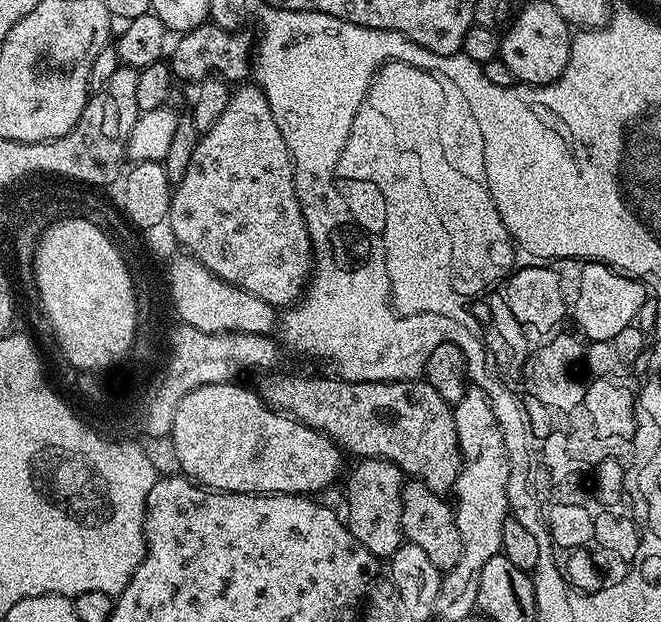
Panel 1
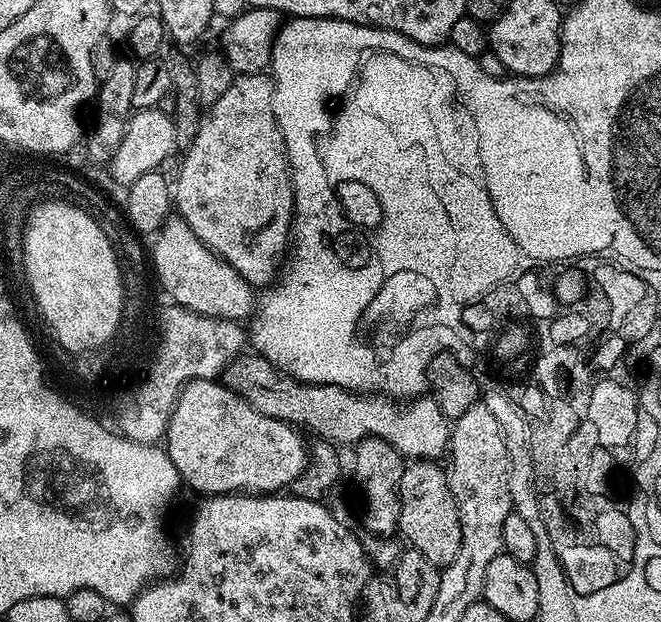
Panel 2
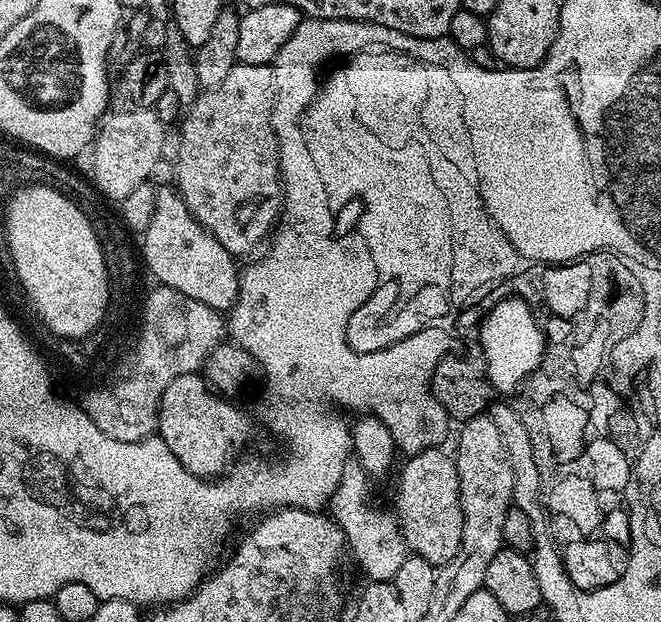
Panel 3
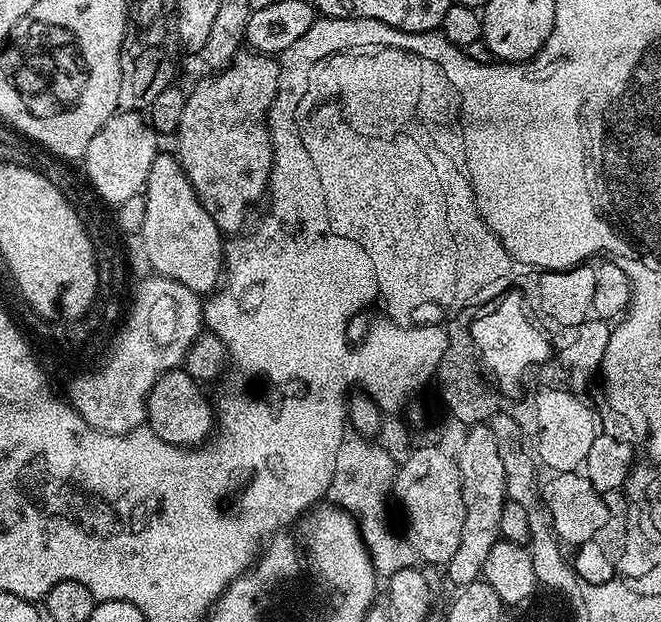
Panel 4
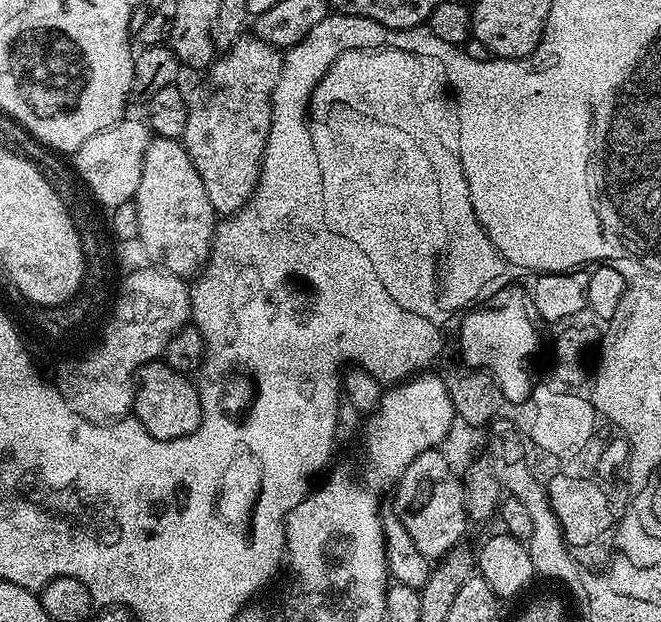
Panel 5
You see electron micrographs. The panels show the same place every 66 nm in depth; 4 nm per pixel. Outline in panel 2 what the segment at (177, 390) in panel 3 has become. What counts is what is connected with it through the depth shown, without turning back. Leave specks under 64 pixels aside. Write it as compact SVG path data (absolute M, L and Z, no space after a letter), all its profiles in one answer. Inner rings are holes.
M219 379L191 380L181 390L180 396L176 399L174 410L170 414L166 437L166 451L170 462L174 462L174 466L179 470L181 481L187 487L189 484L194 491L200 492L199 494L276 494L281 490L291 489L296 481L299 480L300 475L304 473L304 469L308 467L310 448L307 443L304 445L304 440L299 435L303 436L293 425L286 423L285 420L275 420L258 410L254 410L254 406L250 406L242 397L234 394Z

